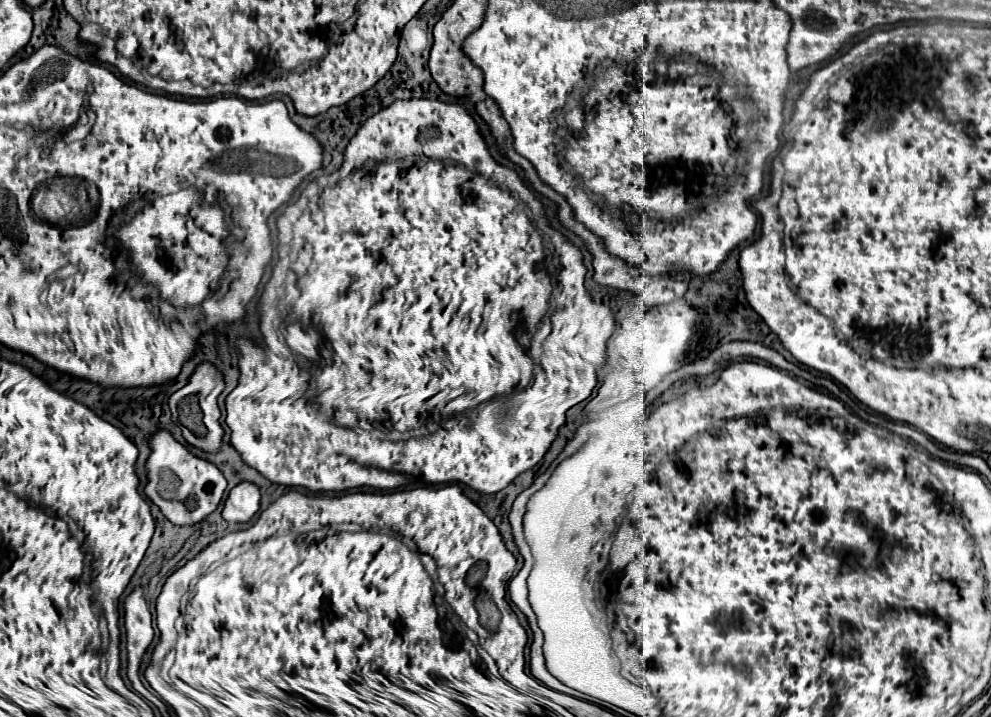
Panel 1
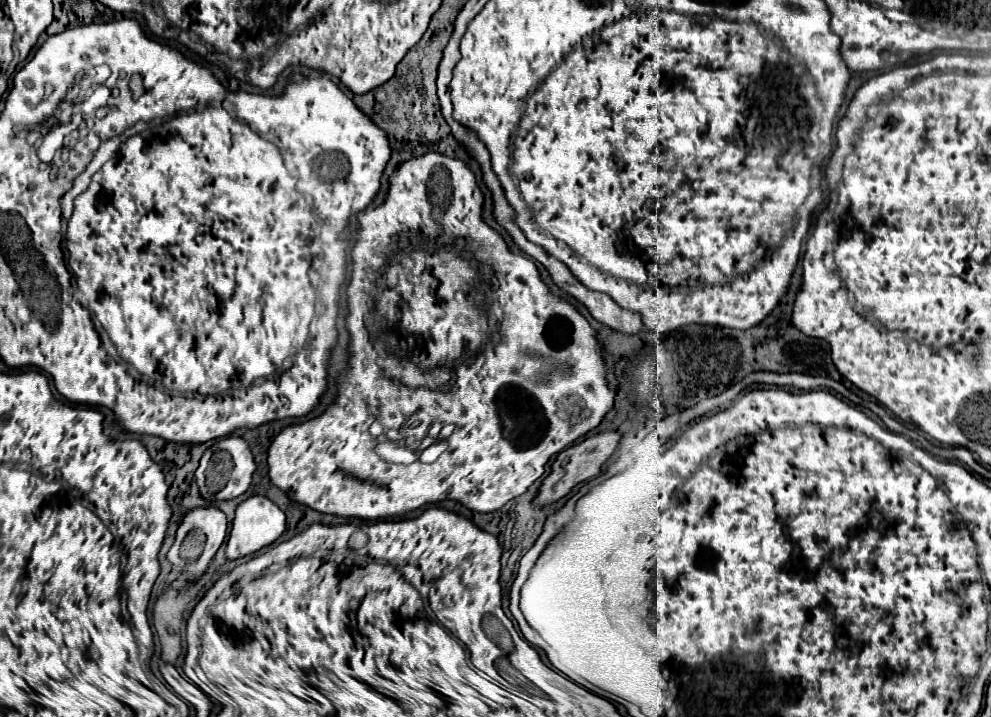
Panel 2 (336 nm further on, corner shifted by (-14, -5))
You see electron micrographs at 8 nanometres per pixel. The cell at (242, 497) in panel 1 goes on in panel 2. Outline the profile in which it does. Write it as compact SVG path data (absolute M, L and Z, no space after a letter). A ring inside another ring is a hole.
M254 495L254 497L246 499L244 503L240 503L238 509L236 509L236 519L234 519L232 529L230 529L230 537L228 537L228 545L226 545L226 555L228 555L230 561L254 555L256 551L276 543L276 539L284 531L286 531L286 515L284 515L284 511L280 511L280 507L274 505L268 497Z

